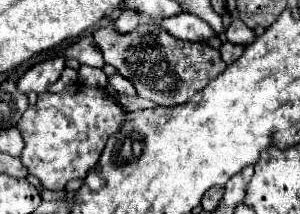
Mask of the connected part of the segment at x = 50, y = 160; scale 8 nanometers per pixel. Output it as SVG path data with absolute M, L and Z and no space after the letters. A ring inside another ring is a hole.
M80 82L66 86L58 94L40 94L38 102L16 124L26 144L20 156L22 164L30 174L40 178L44 188L62 190L68 180L84 178L96 166L108 136L120 130L124 116L124 108L106 90L88 88Z

